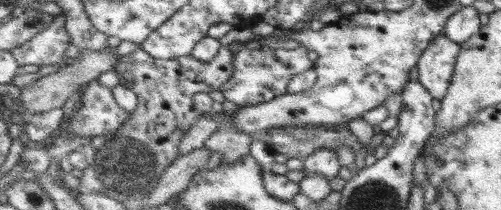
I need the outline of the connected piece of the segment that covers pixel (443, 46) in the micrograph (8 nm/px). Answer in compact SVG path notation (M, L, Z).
M440 34L420 53L415 64L418 84L432 98L440 100L446 93L458 51L459 44Z

